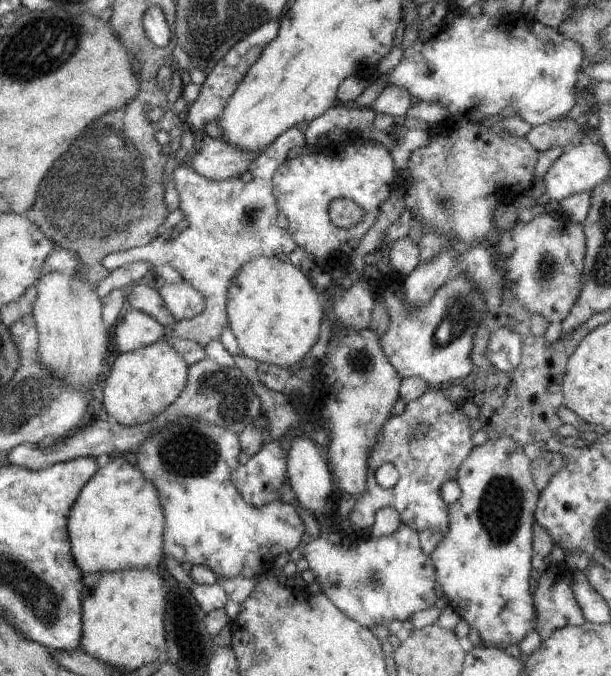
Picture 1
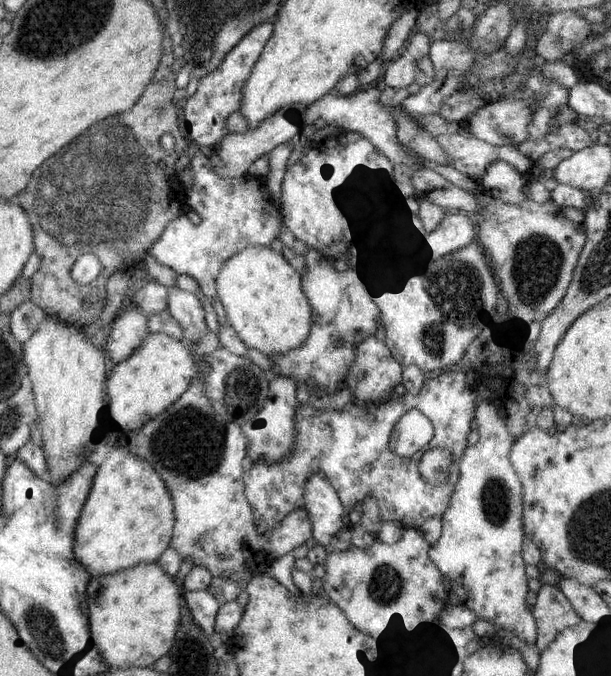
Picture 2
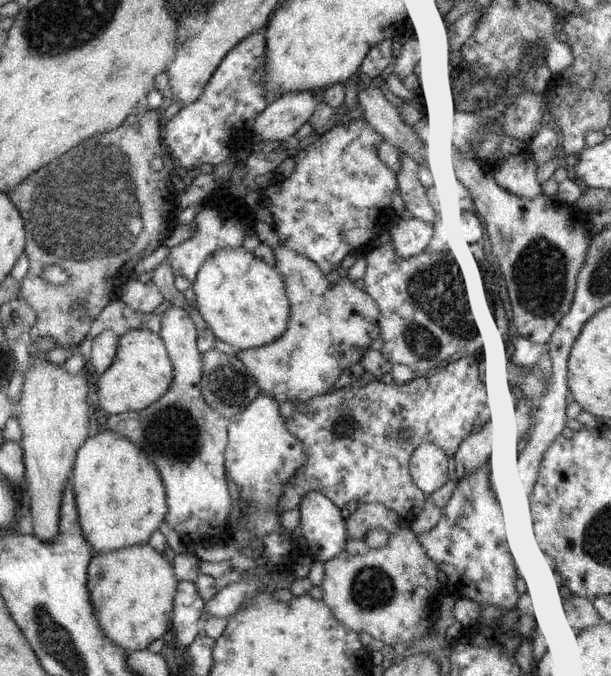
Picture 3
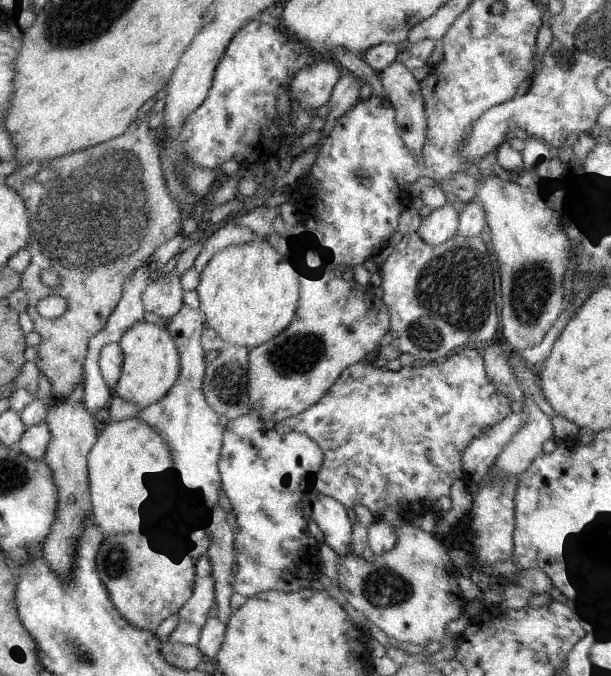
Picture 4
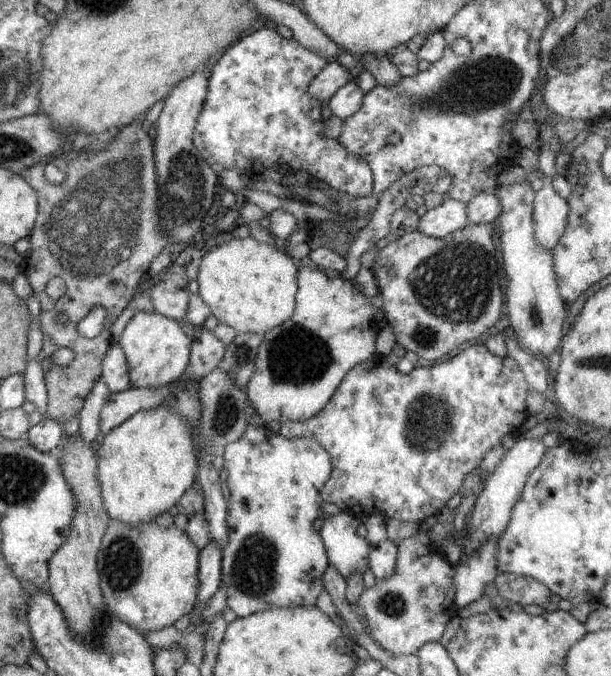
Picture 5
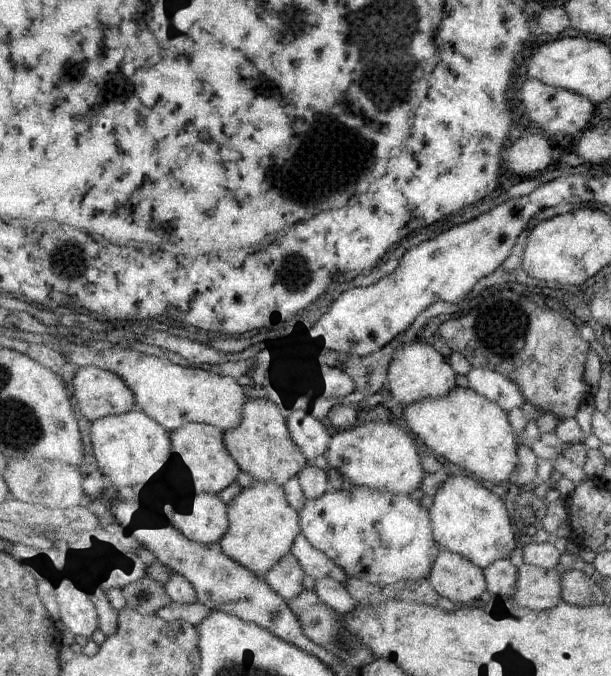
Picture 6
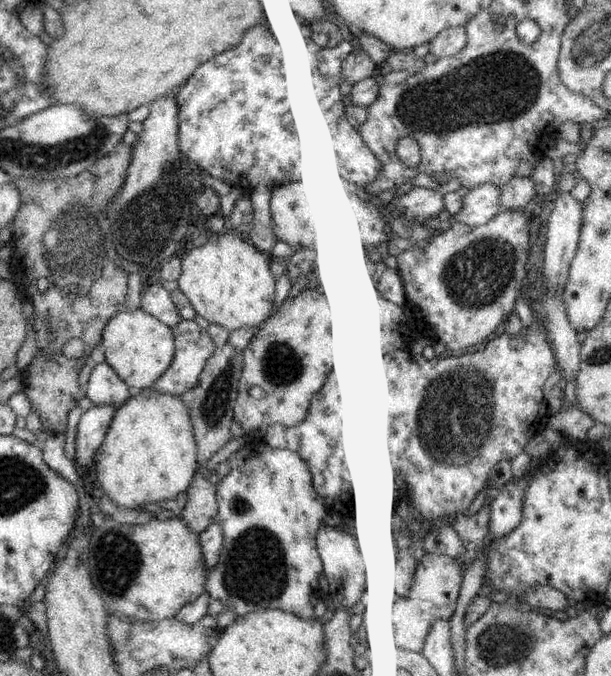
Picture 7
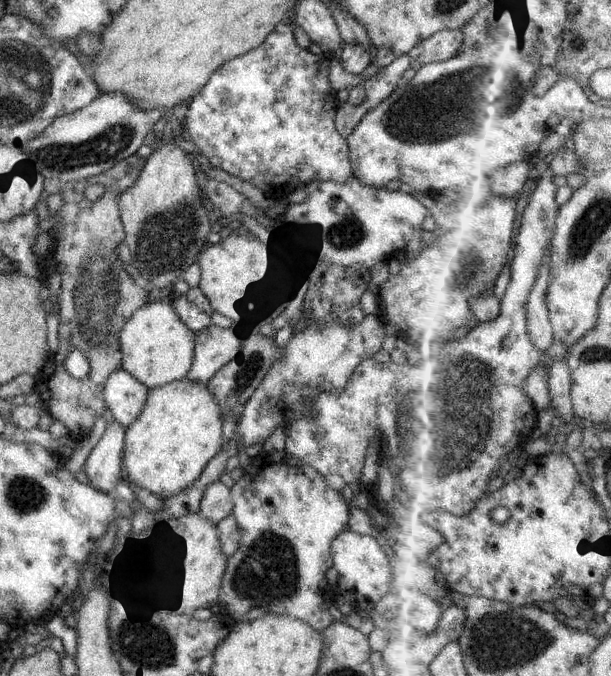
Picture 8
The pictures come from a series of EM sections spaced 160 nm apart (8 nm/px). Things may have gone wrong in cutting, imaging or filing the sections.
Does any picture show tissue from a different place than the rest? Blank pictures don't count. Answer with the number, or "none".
6

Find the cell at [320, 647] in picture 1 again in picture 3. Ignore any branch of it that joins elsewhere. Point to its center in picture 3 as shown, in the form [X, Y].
[281, 666]

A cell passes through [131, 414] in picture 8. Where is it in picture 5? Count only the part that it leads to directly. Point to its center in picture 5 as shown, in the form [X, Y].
[114, 372]

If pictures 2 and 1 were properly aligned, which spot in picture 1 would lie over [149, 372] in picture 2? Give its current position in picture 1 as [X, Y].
[147, 370]

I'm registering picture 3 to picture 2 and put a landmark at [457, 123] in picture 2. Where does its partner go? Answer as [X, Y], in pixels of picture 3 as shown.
[472, 121]

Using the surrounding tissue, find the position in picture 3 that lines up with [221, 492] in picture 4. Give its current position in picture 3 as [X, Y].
[217, 494]

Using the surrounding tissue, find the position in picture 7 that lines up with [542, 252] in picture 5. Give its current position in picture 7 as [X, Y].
[562, 249]

